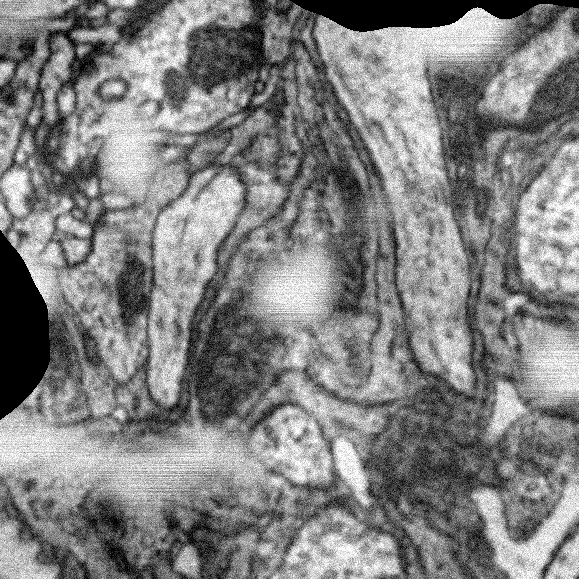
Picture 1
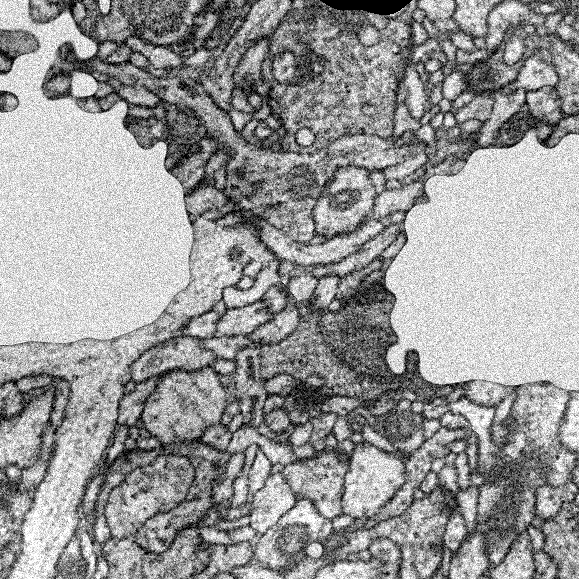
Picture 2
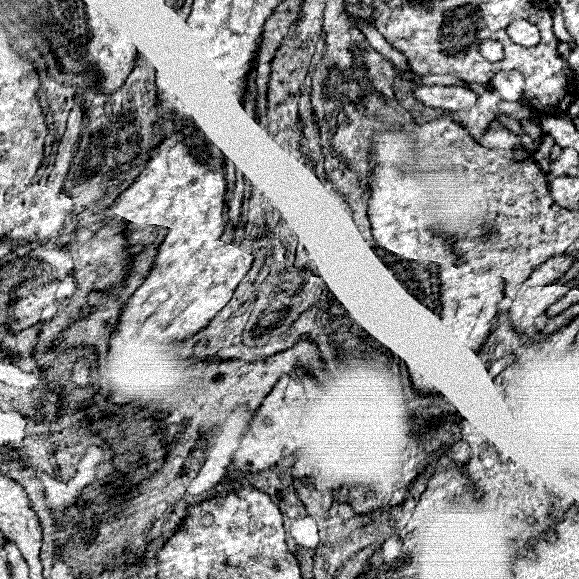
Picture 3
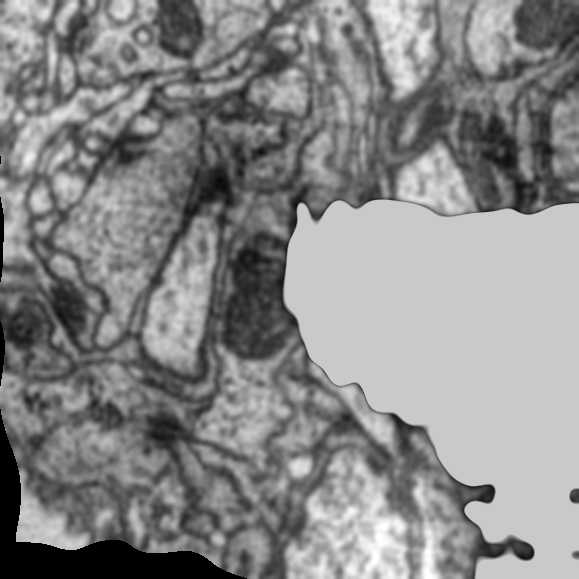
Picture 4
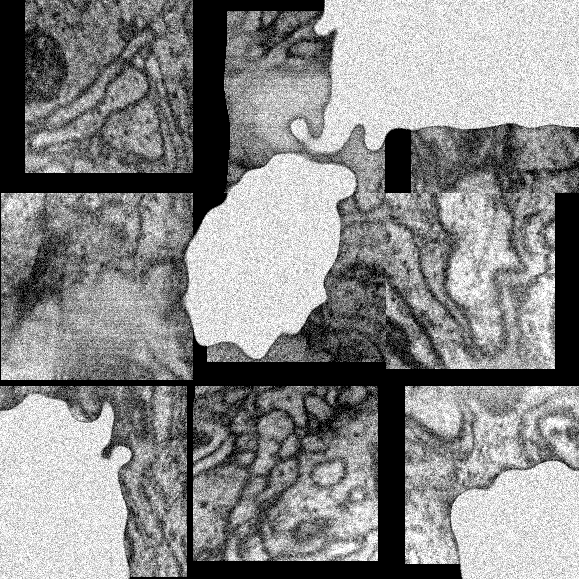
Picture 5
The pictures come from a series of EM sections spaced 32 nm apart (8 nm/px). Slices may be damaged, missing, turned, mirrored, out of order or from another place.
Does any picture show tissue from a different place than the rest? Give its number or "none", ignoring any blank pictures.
2

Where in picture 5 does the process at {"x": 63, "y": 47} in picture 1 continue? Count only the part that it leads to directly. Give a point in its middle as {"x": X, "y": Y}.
{"x": 275, "y": 426}

